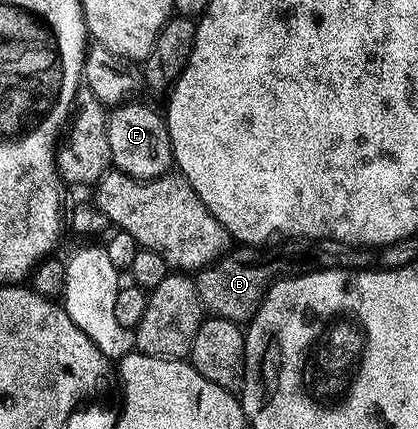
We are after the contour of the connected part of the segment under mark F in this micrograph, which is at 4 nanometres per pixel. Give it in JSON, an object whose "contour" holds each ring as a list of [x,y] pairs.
{"contour":[[[140,100],[126,101],[108,110],[107,143],[111,143],[112,168],[140,181],[163,177],[174,168],[173,148],[165,118],[149,105],[140,105]]]}

